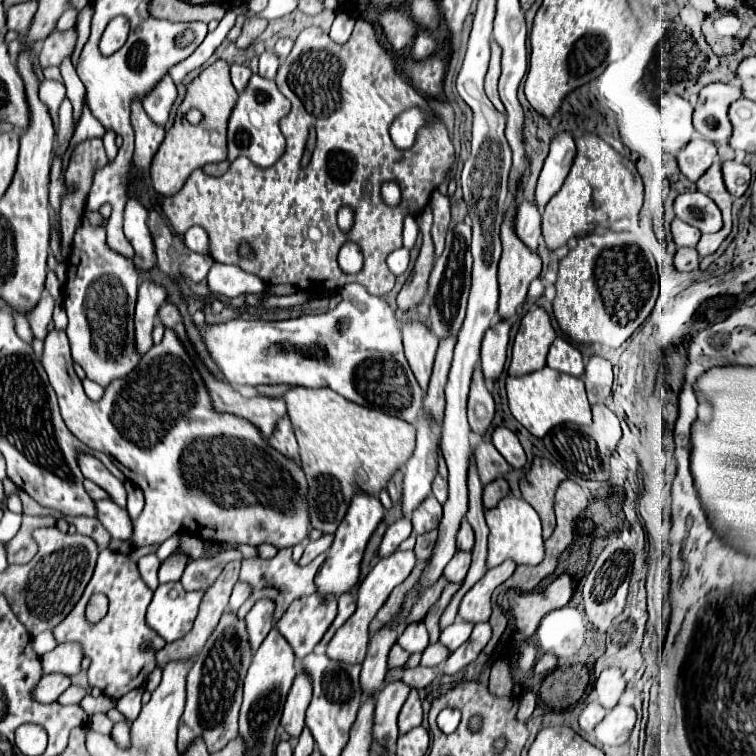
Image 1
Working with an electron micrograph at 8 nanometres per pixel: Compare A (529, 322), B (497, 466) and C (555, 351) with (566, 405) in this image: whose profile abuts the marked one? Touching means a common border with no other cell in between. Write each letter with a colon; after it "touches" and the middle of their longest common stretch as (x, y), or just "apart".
A: touches (527, 373)
B: apart
C: touches (563, 372)

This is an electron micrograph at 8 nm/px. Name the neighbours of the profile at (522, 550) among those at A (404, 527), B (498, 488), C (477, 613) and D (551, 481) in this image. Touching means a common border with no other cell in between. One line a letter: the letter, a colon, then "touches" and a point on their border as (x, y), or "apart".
A: apart
B: touches (498, 502)
C: touches (502, 562)
D: touches (538, 515)

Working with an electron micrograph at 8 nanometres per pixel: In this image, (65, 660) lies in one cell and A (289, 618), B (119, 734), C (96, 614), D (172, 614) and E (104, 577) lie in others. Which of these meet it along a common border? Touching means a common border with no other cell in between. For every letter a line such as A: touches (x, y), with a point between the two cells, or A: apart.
A: apart
B: apart
C: apart
D: apart
E: touches (76, 643)

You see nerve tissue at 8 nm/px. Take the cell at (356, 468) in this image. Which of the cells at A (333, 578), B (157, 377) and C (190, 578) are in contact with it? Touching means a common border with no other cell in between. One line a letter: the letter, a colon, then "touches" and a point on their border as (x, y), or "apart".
A: touches (349, 505)
B: touches (306, 492)
C: apart

